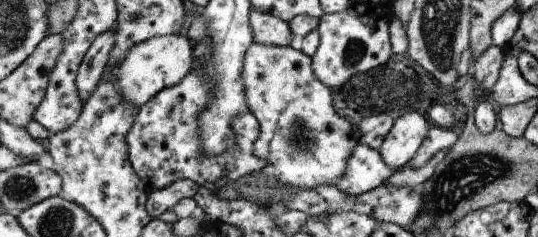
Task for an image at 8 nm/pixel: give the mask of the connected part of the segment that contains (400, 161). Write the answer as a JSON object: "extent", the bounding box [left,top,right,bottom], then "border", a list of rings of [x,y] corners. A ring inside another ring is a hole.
{"extent":[379,112,427,170],"border":[[[420,112],[403,115],[379,149],[383,159],[396,170],[409,166],[427,133],[427,121]]]}

